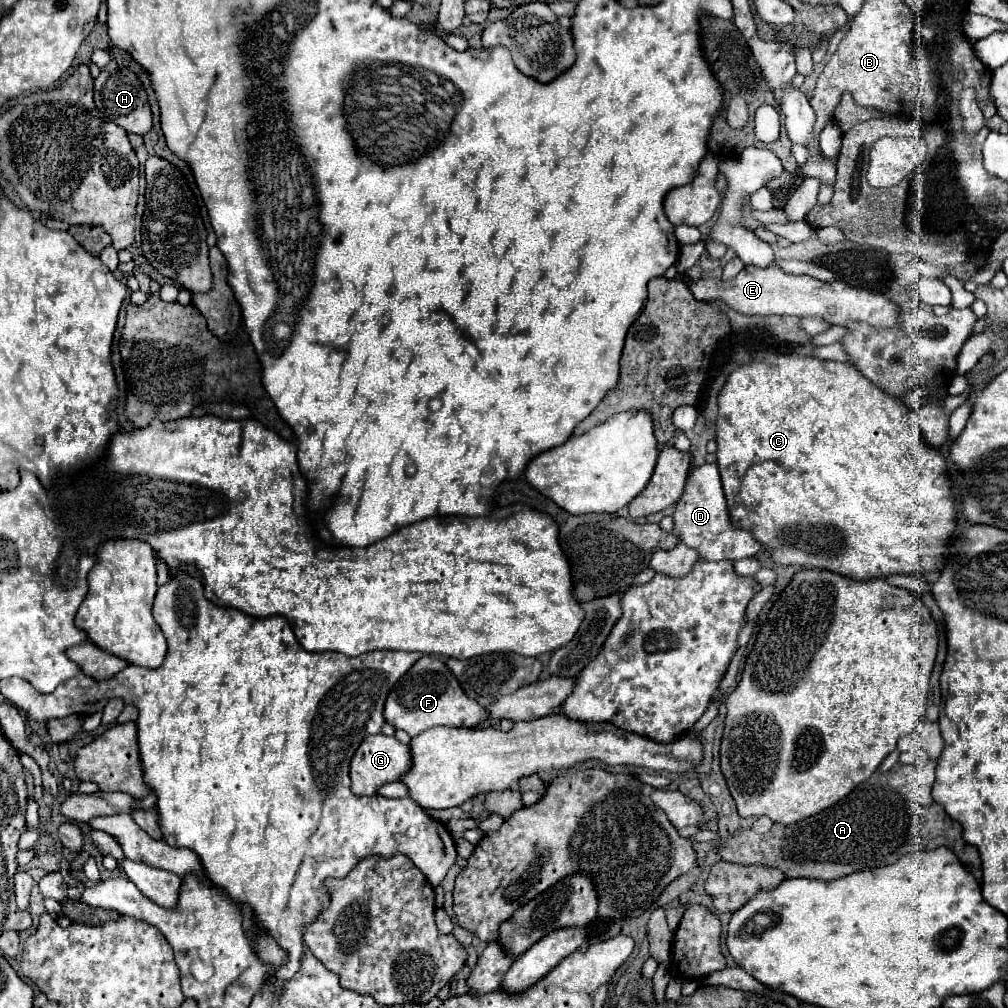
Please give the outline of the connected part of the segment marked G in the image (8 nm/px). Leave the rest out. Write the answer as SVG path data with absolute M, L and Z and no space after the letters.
M385 734L365 736L365 740L361 742L351 760L351 782L353 782L351 790L355 796L373 796L377 788L383 786L385 782L401 780L409 764L411 764L409 748L407 744L401 744L395 736L385 736Z

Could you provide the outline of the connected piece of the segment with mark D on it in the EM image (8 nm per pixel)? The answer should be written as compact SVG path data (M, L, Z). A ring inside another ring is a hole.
M703 464L691 470L685 492L681 500L677 502L677 510L673 514L675 526L673 532L679 536L679 540L699 552L701 560L709 562L719 562L719 560L741 560L741 558L751 558L761 550L761 544L753 538L749 530L735 528L729 522L727 516L727 502L719 478L717 464Z

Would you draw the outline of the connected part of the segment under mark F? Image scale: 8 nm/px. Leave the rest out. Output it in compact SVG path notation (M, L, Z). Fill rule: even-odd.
M421 656L391 688L385 700L385 720L395 728L405 730L411 738L433 726L453 726L453 728L471 728L485 718L485 708L475 700L465 696L453 672L445 666L443 660L433 656Z

